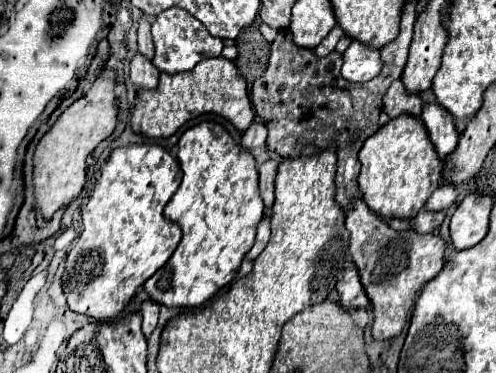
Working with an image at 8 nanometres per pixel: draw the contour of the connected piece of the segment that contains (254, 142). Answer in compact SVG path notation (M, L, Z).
M253 122L243 138L241 138L241 144L247 148L247 150L253 150L253 148L259 148L259 146L265 146L265 140L267 140L267 128L263 126L263 122Z

